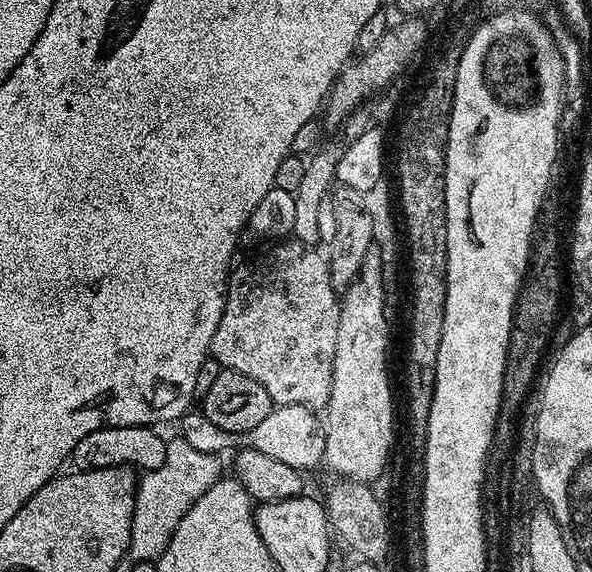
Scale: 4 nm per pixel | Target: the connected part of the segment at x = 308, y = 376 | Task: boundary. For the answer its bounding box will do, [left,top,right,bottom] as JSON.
[210,238,340,410]

